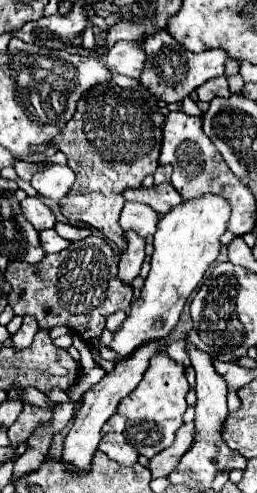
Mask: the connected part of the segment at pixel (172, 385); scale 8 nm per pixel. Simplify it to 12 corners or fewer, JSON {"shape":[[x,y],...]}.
{"shape":[[158,351],[120,401],[124,437],[154,457],[186,411],[186,367]]}

